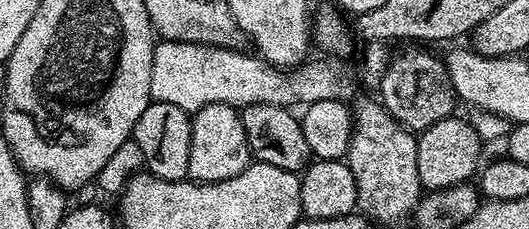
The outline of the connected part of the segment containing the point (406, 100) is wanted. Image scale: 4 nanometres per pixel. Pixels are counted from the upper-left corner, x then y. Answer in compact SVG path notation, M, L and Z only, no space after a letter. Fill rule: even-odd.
M404 50L400 55L389 61L387 68L378 87L379 101L392 113L394 120L398 120L405 128L413 132L419 132L438 124L438 120L446 120L453 117L455 106L458 106L458 99L454 88L450 84L448 69L444 67L439 57L427 54L424 50Z

